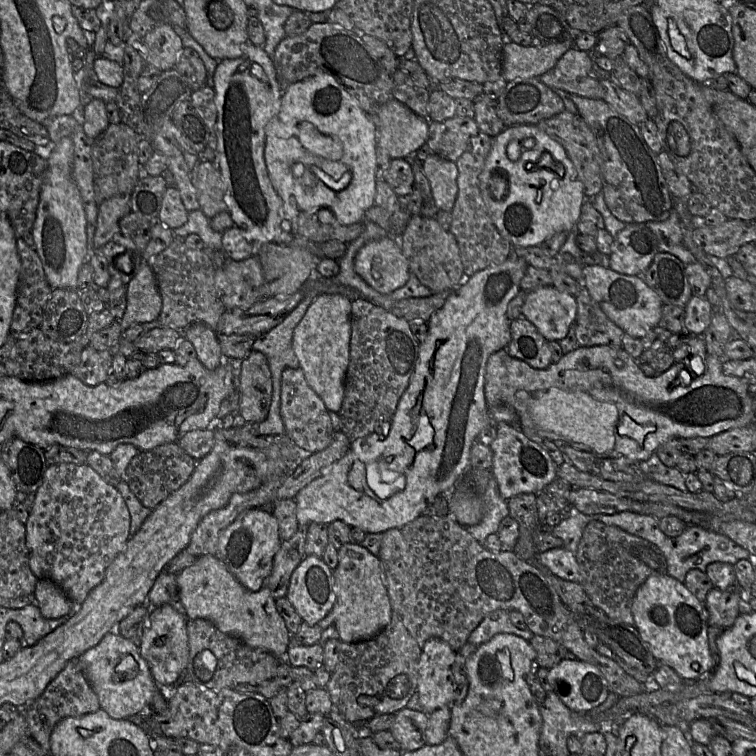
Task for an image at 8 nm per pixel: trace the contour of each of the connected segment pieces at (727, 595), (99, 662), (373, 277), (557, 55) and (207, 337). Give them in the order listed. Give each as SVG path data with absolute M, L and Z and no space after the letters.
M737 584L732 590L721 591L715 587L711 589L704 602L709 625L722 629L730 628L740 615L739 601L744 591L745 588Z
M114 628L94 647L79 657L83 671L95 691L100 707L114 719L145 712L160 686L155 682L149 664L141 656L139 647L121 636Z
M387 236L370 241L358 250L354 270L369 286L382 294L404 286L410 275L408 261L400 246Z
M574 39L547 43L543 47L524 47L506 41L503 48L502 76L508 82L539 78L553 70L558 60L573 46Z
M192 324L183 331L183 338L190 341L195 350L196 358L208 370L215 370L222 363L222 352L220 350L218 334L204 324Z

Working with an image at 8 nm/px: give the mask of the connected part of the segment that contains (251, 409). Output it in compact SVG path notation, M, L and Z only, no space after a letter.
M252 350L240 363L239 414L247 424L258 424L268 415L272 400L272 376L266 356Z

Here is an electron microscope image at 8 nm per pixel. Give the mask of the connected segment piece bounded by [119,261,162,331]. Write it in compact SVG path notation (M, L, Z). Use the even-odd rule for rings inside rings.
M143 261L138 272L127 284L127 305L119 320L122 330L134 324L150 323L160 315L162 298L155 274Z

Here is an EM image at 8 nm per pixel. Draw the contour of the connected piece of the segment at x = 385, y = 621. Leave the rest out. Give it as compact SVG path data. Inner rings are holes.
M344 544L338 549L333 581L336 600L331 612L341 641L353 643L370 639L390 623L393 610L382 564L377 556L360 544Z

